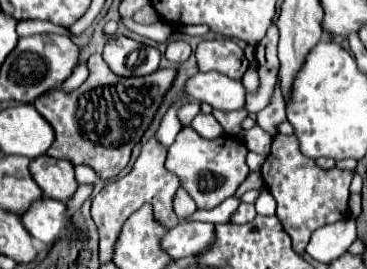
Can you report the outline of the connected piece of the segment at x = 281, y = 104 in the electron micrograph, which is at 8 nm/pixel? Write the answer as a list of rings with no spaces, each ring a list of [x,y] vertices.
[[[277,81],[269,105],[257,113],[257,123],[259,123],[267,133],[275,135],[275,133],[277,133],[275,127],[277,127],[281,121],[285,121],[285,99],[283,99],[283,93],[281,93],[279,81]]]

